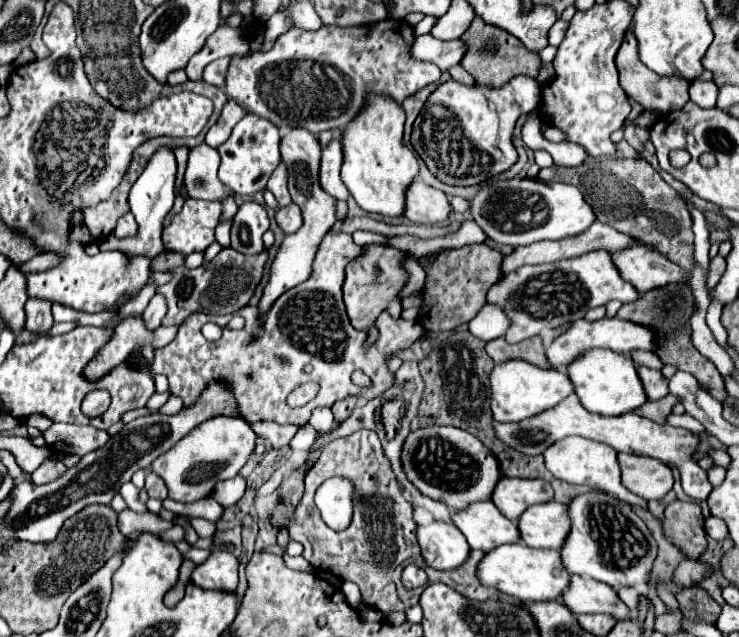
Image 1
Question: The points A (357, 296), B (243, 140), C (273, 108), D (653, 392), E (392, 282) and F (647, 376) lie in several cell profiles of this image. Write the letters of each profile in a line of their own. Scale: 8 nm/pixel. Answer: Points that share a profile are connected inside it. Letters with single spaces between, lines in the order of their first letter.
A E
B
C
D F

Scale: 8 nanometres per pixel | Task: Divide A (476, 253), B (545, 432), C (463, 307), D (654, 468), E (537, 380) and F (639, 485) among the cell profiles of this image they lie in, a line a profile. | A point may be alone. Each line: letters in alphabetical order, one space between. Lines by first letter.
A C
B
D F
E

